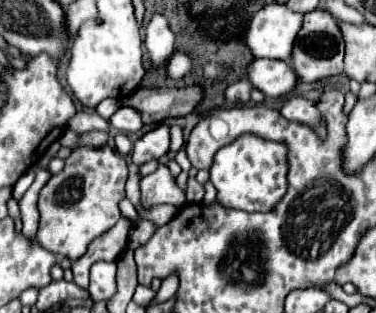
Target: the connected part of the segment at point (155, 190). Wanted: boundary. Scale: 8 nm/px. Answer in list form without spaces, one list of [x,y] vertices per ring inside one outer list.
[[[158,164],[156,172],[144,176],[140,180],[140,188],[142,188],[142,204],[144,206],[172,204],[172,206],[180,208],[186,204],[186,194],[176,184],[176,176],[172,176],[172,172],[166,164]]]

